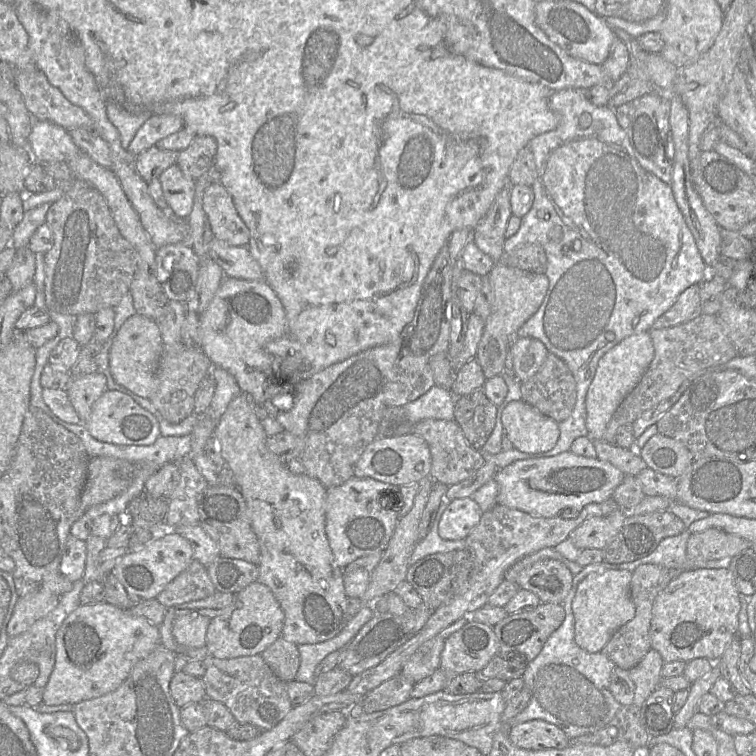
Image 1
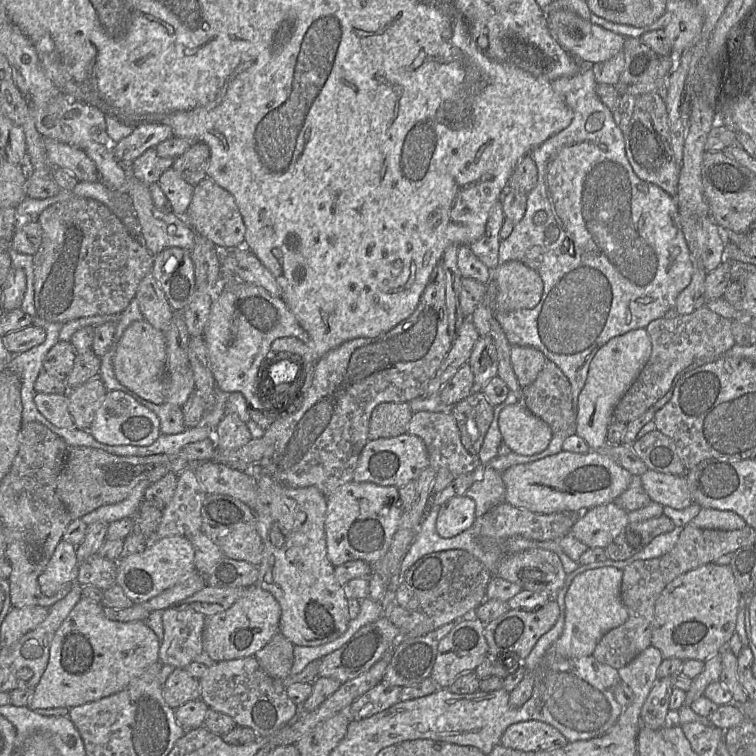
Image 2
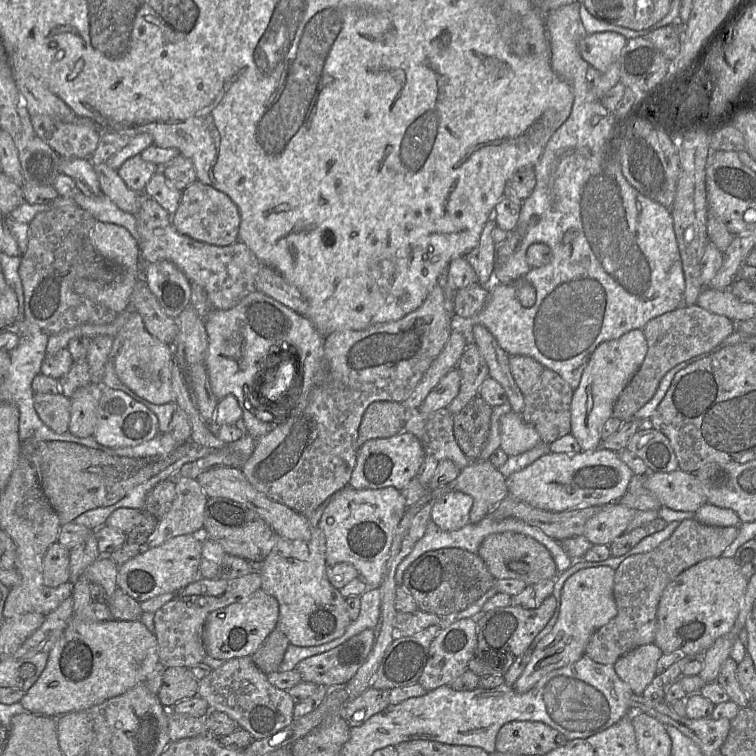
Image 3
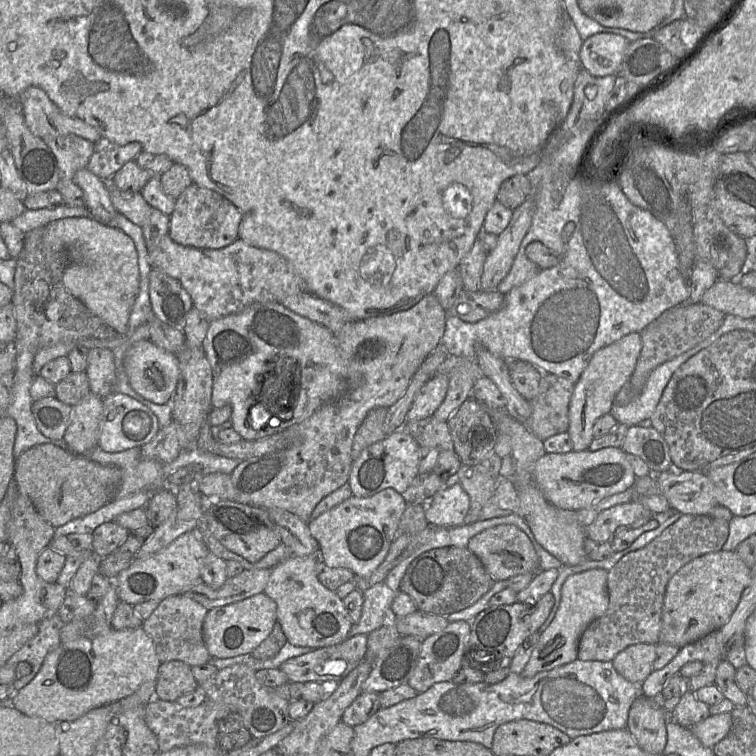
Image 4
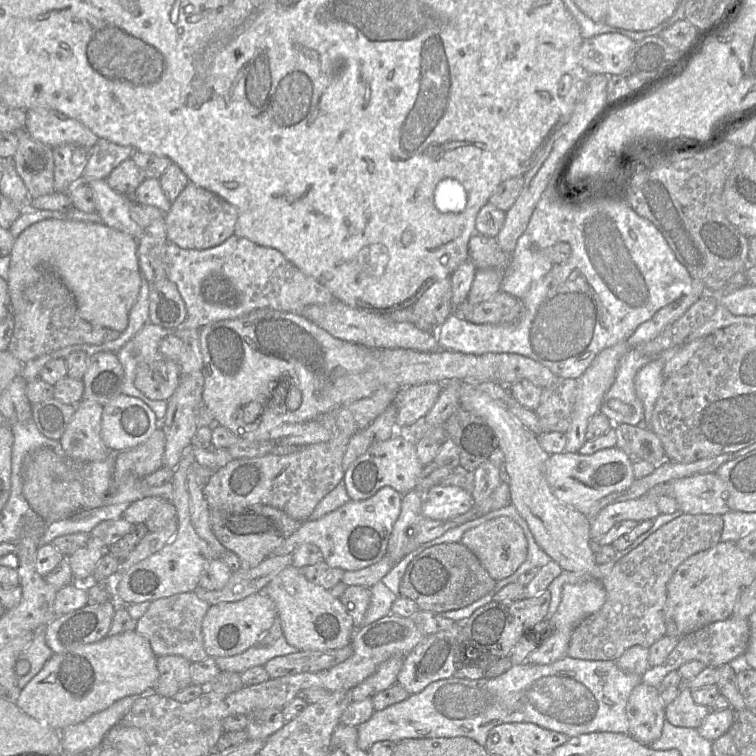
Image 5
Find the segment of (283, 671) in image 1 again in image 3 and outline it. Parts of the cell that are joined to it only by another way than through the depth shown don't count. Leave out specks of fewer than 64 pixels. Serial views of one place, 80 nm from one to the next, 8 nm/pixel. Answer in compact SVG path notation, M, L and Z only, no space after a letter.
M276 627L251 656L251 659L265 674L279 671L279 666L289 644L285 634Z

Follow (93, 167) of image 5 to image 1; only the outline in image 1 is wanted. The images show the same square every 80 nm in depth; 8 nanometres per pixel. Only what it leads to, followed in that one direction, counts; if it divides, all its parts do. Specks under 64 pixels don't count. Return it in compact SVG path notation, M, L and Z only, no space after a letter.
M152 115L136 132L127 150L134 156L140 155L149 147L158 144L165 137L184 127L182 118L176 115Z

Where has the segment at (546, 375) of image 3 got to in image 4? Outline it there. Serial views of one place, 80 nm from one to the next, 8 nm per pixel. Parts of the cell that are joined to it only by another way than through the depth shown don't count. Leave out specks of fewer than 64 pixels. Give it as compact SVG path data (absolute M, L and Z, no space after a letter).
M542 373L539 392L529 401L532 413L526 422L528 429L540 440L568 431L569 404L574 386L563 377Z

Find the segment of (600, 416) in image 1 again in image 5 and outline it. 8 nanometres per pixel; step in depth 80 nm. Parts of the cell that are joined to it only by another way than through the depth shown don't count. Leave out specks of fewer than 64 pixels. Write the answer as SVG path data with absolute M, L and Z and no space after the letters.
M627 340L621 341L612 347L601 351L588 368L584 371L581 377L577 380L576 401L573 409L573 415L570 426L565 432L567 443L564 451L575 453L586 442L586 429L591 417L600 412L604 403L605 394L608 392L614 383L616 376L617 365L621 357L631 349Z

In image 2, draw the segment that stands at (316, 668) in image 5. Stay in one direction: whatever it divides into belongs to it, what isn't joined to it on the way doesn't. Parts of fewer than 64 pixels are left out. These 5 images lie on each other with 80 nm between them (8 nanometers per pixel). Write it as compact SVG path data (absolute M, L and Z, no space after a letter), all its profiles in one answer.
M386 617L361 627L344 645L321 658L318 677L328 677L345 683L368 671L384 653L401 638L400 630Z

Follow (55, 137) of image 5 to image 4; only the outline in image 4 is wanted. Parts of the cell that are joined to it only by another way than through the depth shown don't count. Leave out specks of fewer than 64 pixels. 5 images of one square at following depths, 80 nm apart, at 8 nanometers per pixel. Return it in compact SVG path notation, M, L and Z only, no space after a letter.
M28 87L18 97L18 100L27 127L41 139L58 133L74 134L95 144L101 137L101 134L93 126L63 113L50 100L47 93L39 87Z

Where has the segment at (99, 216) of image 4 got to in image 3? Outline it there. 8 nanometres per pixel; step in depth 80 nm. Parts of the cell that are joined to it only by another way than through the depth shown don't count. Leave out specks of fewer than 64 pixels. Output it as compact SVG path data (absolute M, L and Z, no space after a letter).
M61 158L60 171L70 176L86 196L102 194L97 173L88 158Z

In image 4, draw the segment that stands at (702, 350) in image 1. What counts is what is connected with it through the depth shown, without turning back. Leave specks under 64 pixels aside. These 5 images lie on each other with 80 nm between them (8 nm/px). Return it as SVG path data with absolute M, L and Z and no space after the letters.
M683 303L664 311L655 321L641 332L642 349L630 379L620 389L614 399L618 406L625 406L642 393L650 373L659 365L694 348L722 325L725 313L702 303Z

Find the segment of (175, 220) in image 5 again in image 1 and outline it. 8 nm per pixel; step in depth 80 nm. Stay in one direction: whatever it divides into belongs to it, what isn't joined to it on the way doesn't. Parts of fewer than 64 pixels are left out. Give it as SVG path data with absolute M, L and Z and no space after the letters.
M214 182L205 189L203 210L215 238L232 246L247 246L249 229L237 212L232 196L223 185Z

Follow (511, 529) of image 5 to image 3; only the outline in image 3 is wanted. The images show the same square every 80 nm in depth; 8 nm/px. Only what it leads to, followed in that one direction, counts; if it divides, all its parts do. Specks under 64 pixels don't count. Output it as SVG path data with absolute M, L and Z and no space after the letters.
M515 532L491 534L482 541L477 554L496 580L516 579L525 582L528 586L542 580L556 579L559 574L550 551L524 534Z

